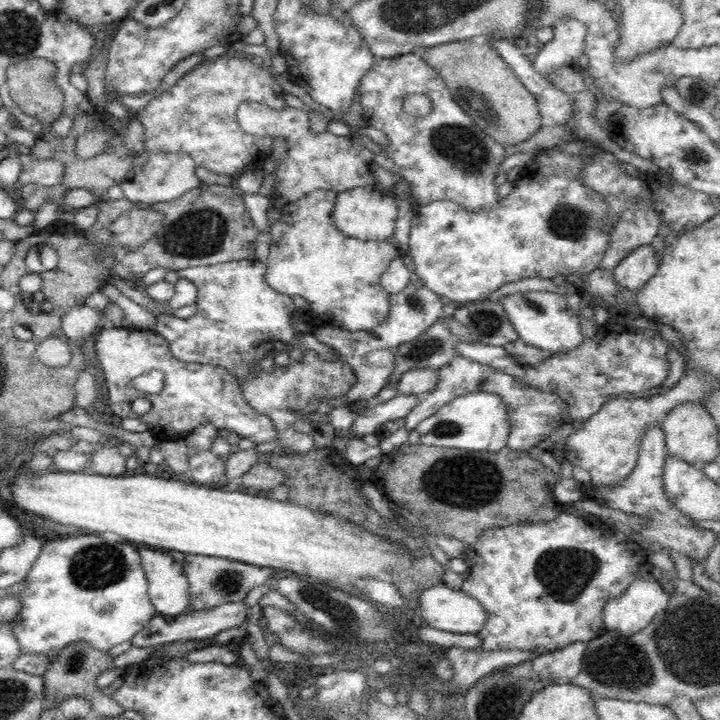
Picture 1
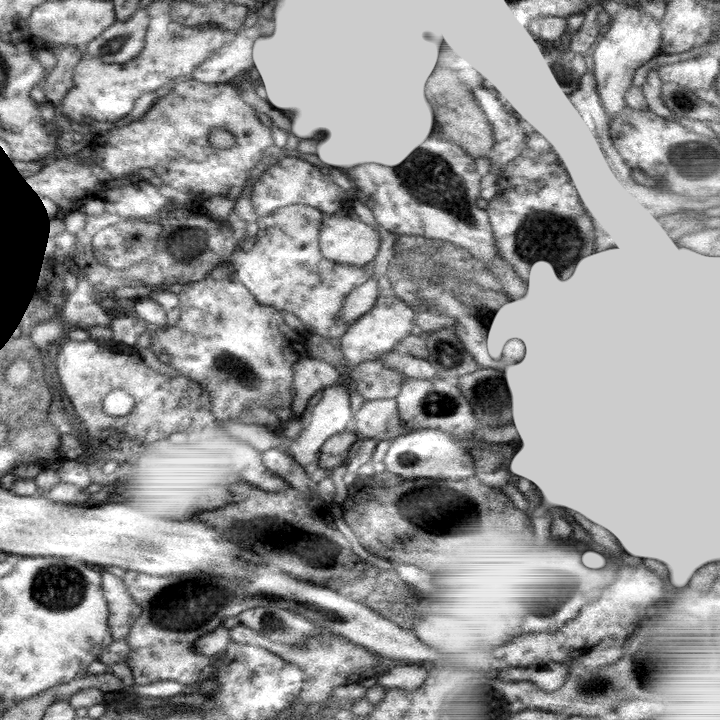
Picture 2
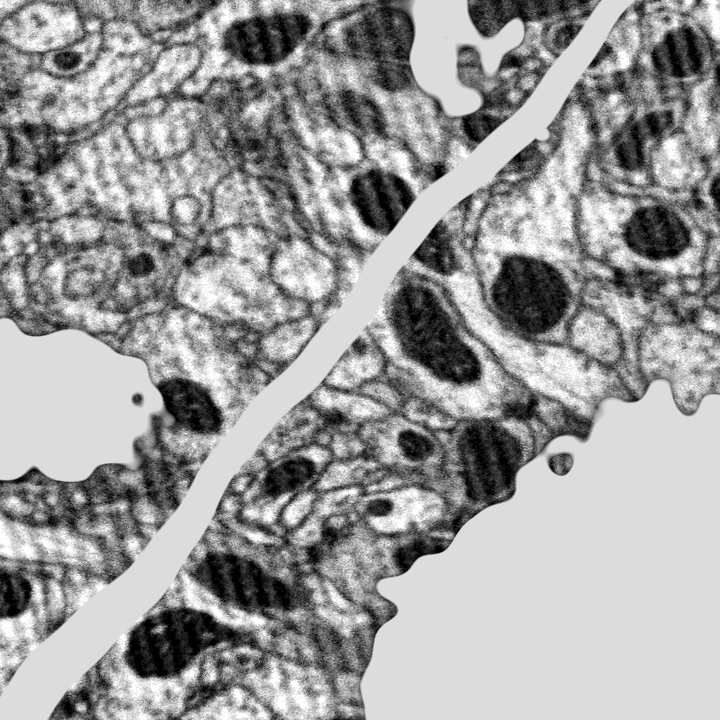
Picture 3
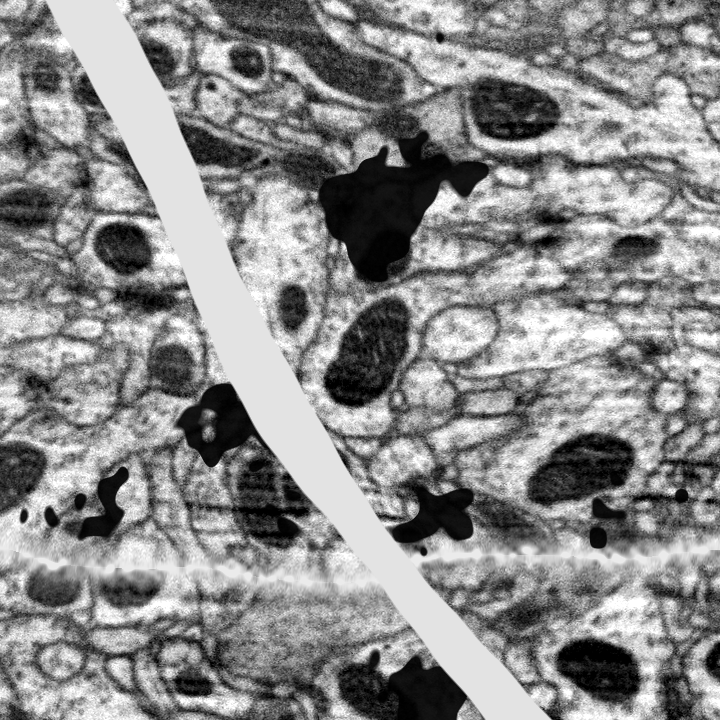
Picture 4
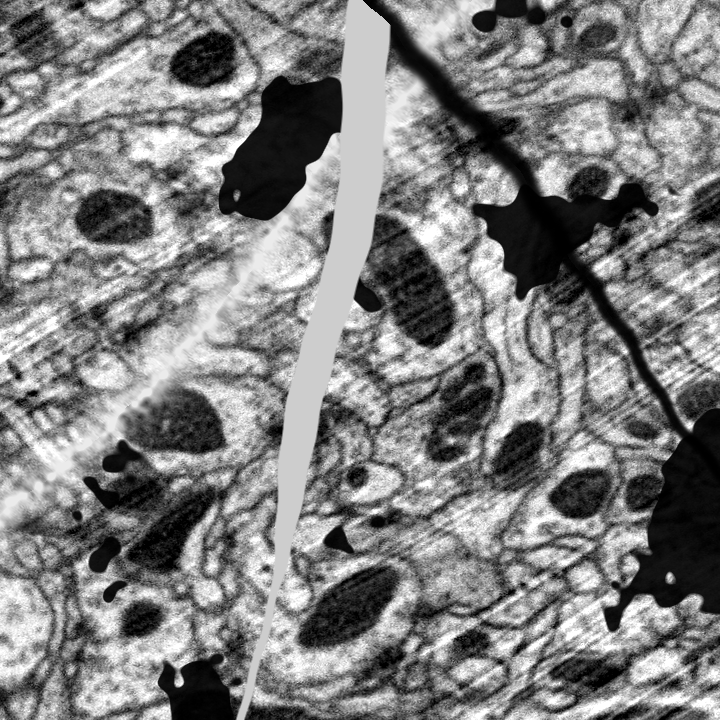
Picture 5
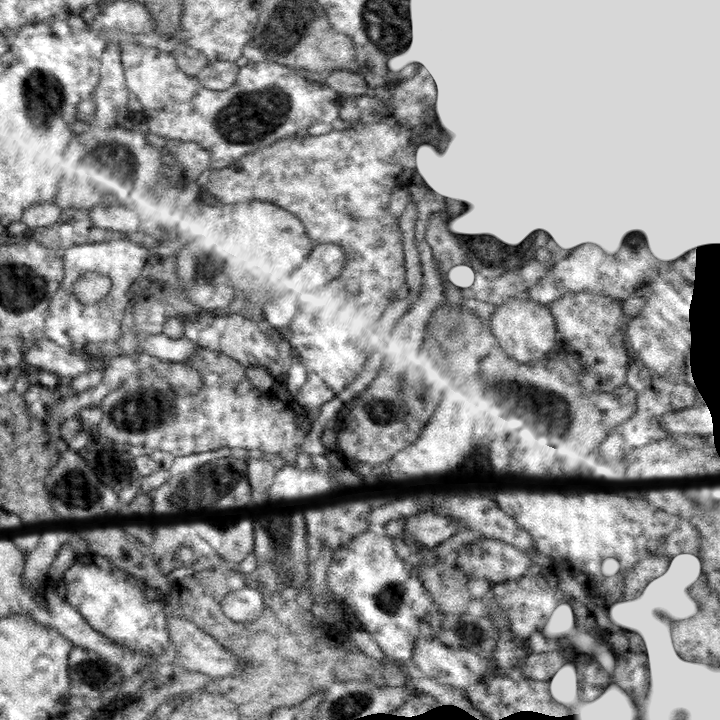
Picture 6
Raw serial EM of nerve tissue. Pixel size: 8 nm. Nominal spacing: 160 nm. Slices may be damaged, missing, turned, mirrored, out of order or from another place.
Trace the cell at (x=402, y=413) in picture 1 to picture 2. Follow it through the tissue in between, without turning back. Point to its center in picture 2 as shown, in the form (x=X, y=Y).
(x=333, y=452)

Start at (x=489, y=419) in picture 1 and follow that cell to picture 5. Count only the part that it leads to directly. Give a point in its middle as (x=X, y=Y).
(x=362, y=485)

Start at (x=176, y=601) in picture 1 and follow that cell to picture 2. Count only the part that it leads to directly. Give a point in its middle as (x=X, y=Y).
(x=122, y=610)

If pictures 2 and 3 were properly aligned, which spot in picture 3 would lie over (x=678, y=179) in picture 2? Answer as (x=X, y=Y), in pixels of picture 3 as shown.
(x=638, y=261)

